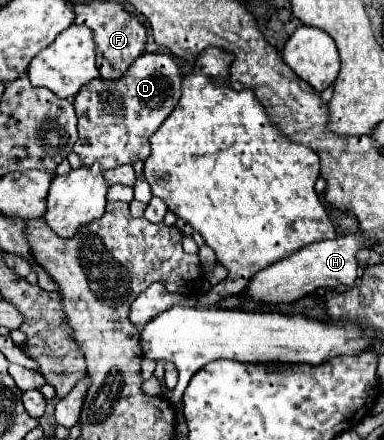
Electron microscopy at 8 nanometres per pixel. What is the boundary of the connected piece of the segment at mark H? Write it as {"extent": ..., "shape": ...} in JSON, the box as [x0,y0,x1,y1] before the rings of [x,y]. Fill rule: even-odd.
{"extent":[247,233,367,303],"shape":[[[355,233],[301,247],[295,253],[259,271],[255,279],[251,279],[247,295],[251,295],[253,299],[263,299],[265,303],[291,303],[307,293],[313,293],[319,287],[337,287],[337,285],[351,287],[357,279],[357,267],[359,267],[357,253],[365,247],[365,241],[367,239],[363,233]]]}

